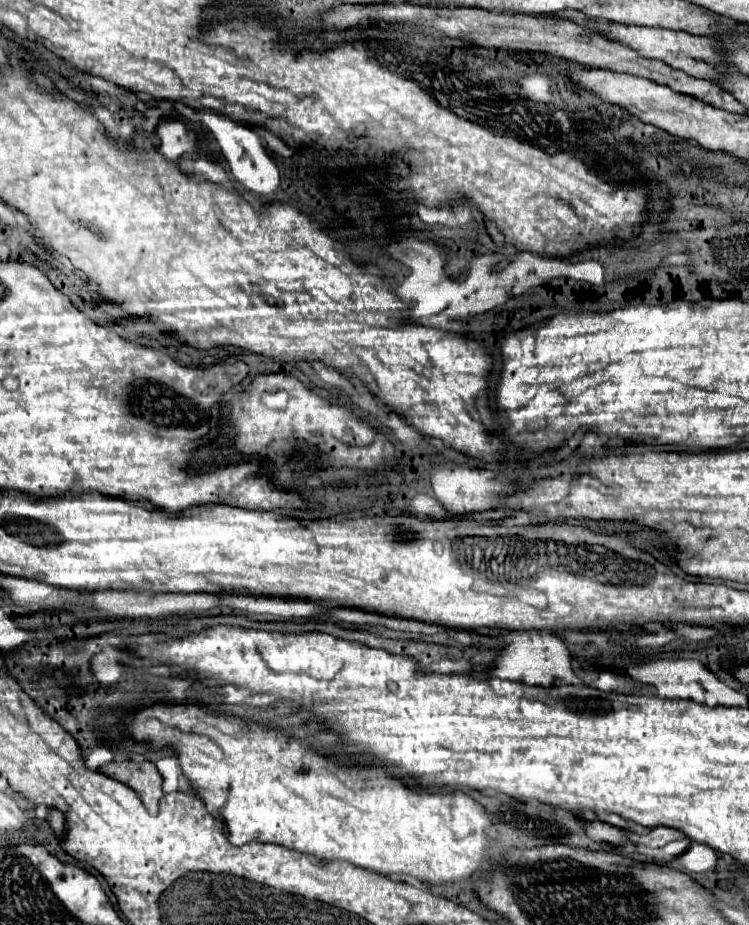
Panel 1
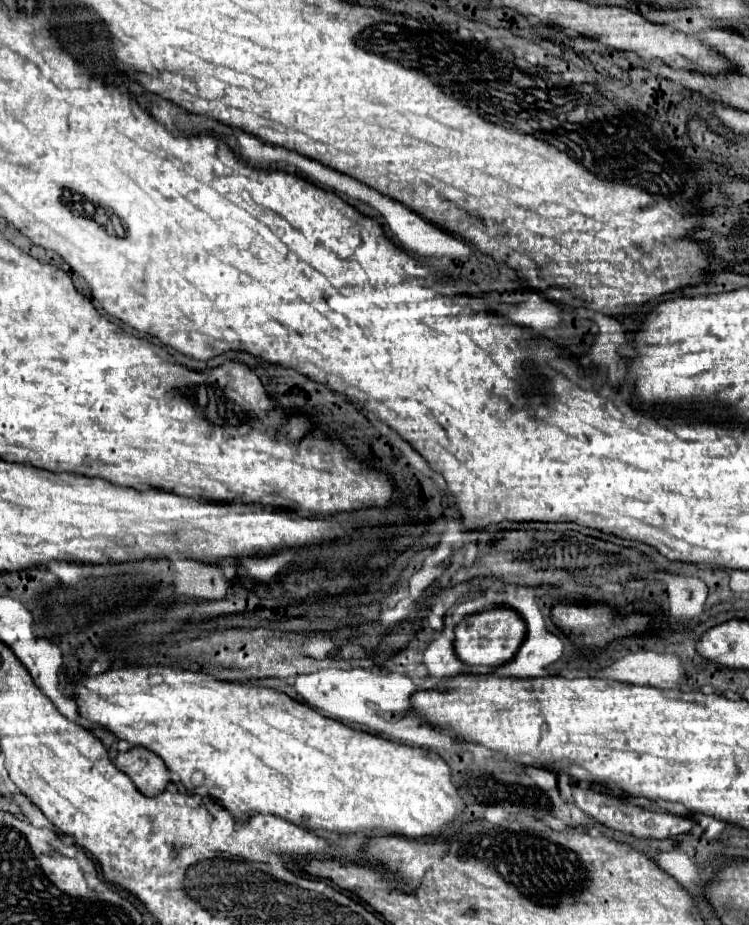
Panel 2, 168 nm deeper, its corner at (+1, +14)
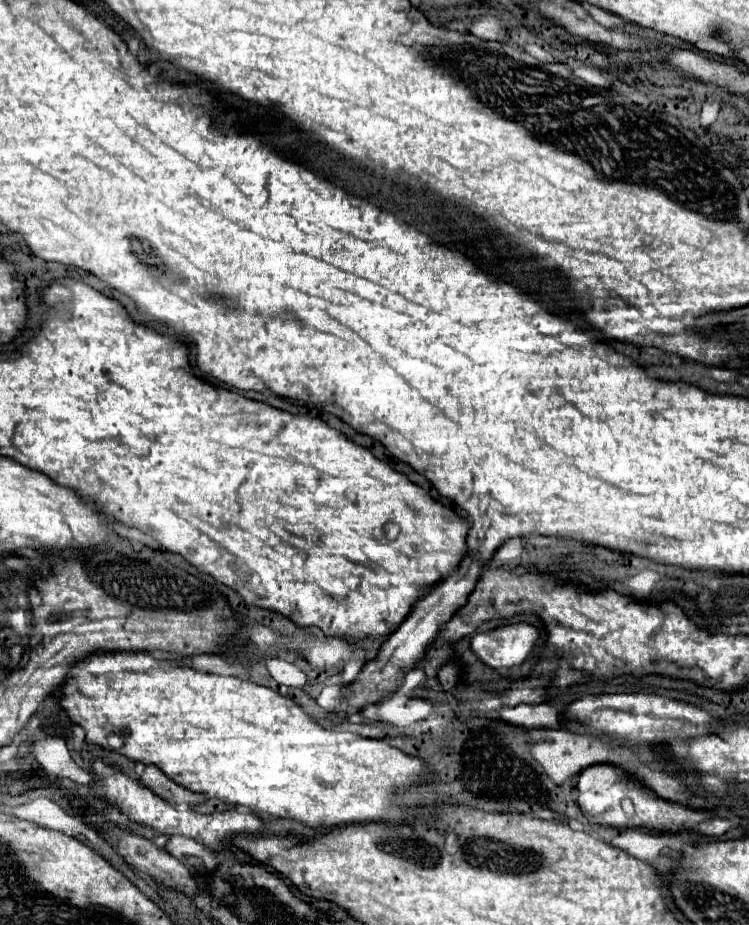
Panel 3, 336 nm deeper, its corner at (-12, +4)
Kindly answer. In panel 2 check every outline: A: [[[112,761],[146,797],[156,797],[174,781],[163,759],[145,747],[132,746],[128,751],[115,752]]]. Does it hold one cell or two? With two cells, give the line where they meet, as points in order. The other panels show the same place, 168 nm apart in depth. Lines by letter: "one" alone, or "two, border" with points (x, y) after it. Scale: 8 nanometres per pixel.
A: one

